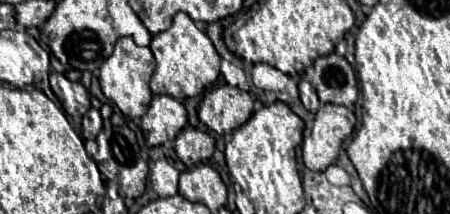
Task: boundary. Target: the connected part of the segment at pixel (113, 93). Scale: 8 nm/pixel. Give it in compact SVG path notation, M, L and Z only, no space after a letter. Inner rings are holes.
M120 38L116 42L112 56L100 66L100 86L102 86L104 96L108 100L112 100L124 116L128 116L132 120L140 118L148 110L148 104L152 100L150 78L152 78L154 66L156 66L156 62L148 48L138 46L132 38Z

